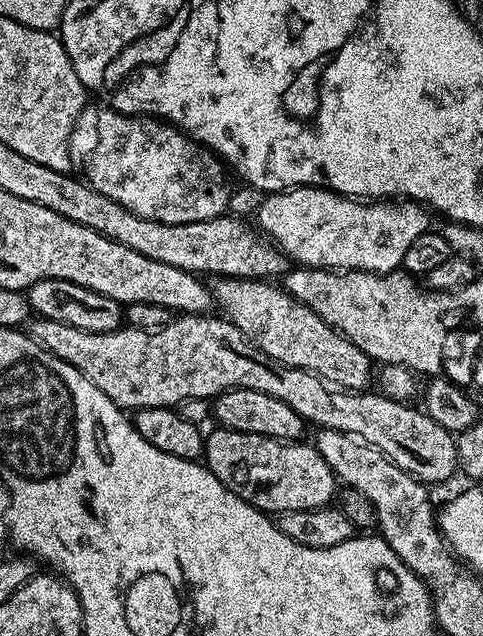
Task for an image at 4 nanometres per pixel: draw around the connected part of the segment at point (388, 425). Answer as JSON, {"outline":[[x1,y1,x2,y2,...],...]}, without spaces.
{"outline":[[182,314,159,330,119,328,107,334,84,332,80,328,60,324,56,320,35,317,29,323,31,326,28,326,28,333,44,349,60,356,60,360,68,360,68,364,84,372,84,376,88,376,88,380,92,380,92,384,96,384,96,388,100,388,100,392,104,392,108,400,112,400,127,412,161,406,174,408,180,400,188,396,213,400,226,390,255,390,264,392,268,396,276,396,276,400,284,400,284,404,288,404,292,412,300,415,309,425,311,422,314,428,348,432,352,436,360,436,365,442,372,444,380,452,384,452,384,456,388,456,392,464,396,464,420,482,427,484,446,482,453,476,454,470,456,474,459,465,458,443,455,435,440,428,436,420,426,415,425,409,413,410,405,401,389,398,381,392,370,394,371,392,335,388,317,374,313,374,311,370,285,366,272,356,260,352,225,317,210,317,200,314]]}

